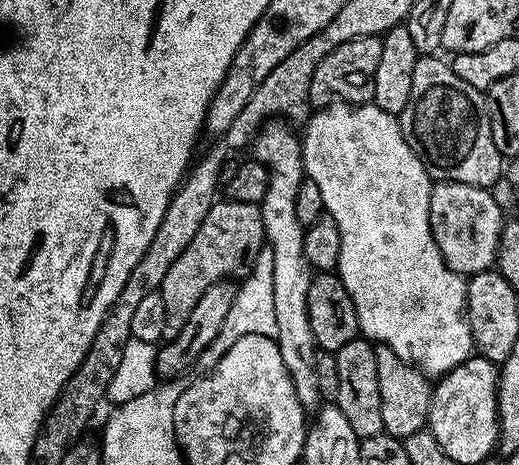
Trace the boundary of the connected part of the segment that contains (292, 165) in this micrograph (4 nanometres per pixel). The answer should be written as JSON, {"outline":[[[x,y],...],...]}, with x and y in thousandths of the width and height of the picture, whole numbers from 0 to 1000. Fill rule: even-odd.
{"outline":[[[530,252],[507,265],[505,280],[486,303],[486,333],[513,357],[520,374],[516,415],[509,415],[501,443],[513,523],[524,544],[524,624],[532,671],[532,716],[526,727],[536,733],[539,768],[547,768],[563,828],[570,828],[570,854],[578,854],[578,871],[605,880],[622,865],[622,854],[609,811],[609,768],[617,748],[601,725],[601,699],[593,699],[593,622],[607,585],[593,553],[586,553],[586,490],[570,467],[570,413],[586,383],[576,284],[557,262]]]}

